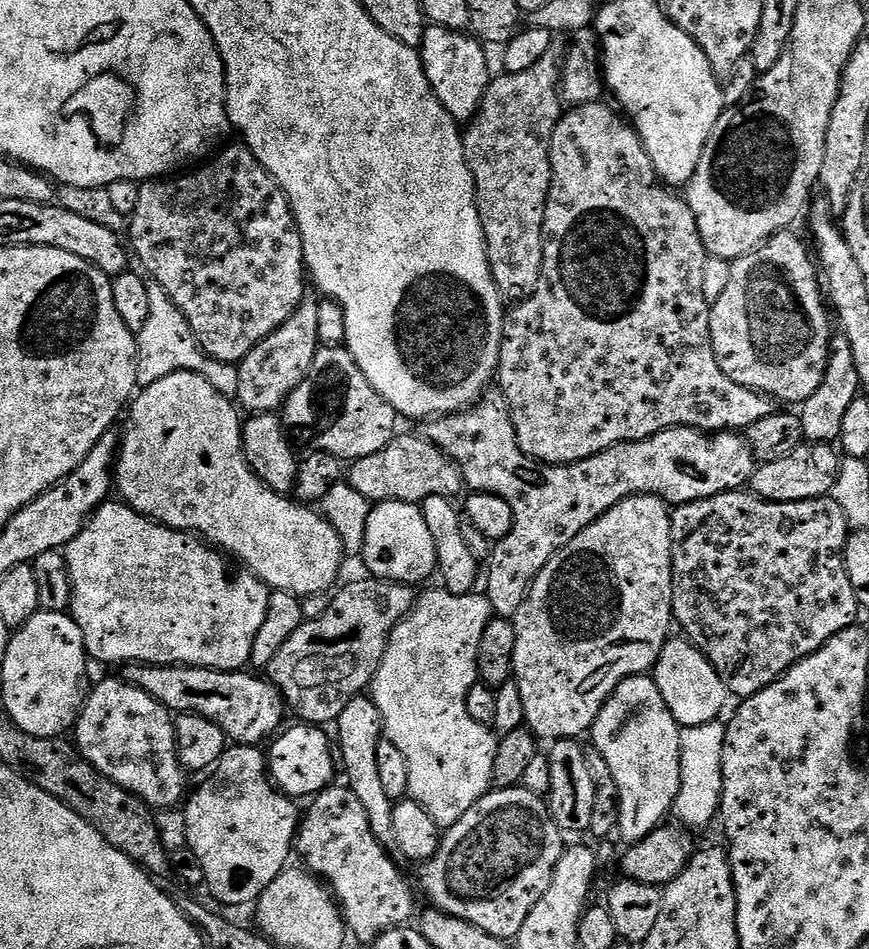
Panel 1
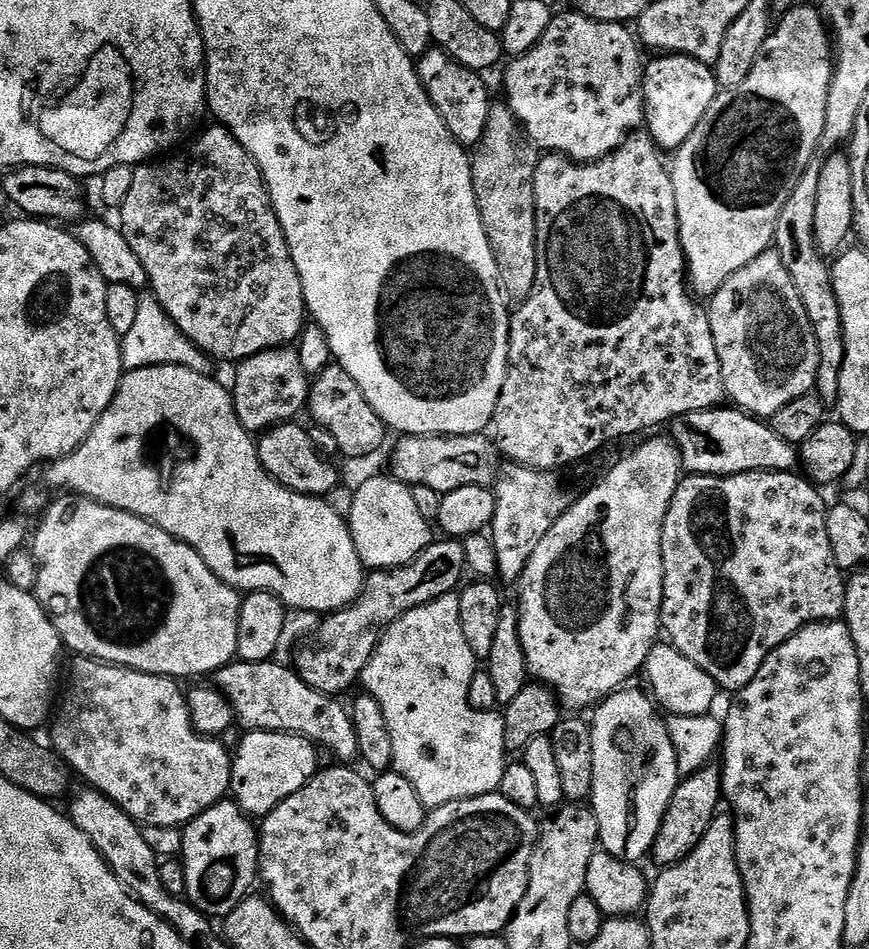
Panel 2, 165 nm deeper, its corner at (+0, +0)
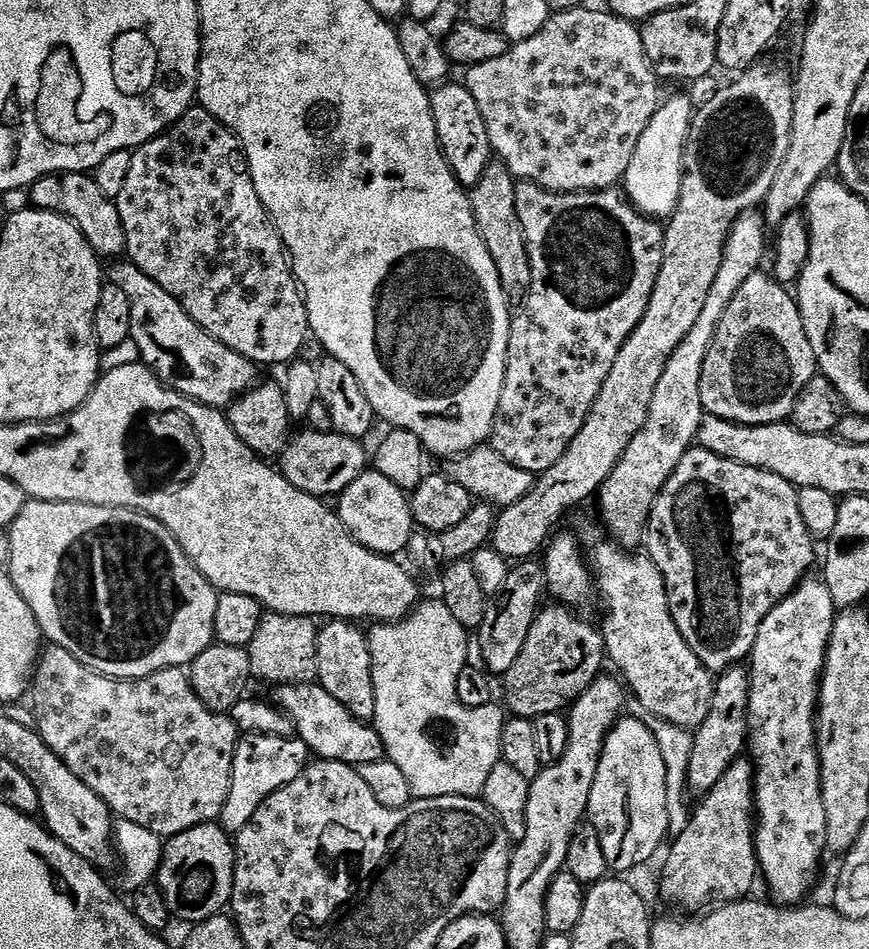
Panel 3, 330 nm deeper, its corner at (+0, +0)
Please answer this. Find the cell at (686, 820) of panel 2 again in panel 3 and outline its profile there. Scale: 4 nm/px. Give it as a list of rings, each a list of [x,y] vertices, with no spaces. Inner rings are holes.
[[[744,666],[728,668],[715,677],[710,710],[699,728],[695,729],[690,750],[690,770],[688,771],[688,792],[702,798],[714,786],[718,786],[718,778],[726,774],[726,770],[734,761],[741,759],[748,742],[748,707],[750,706],[750,690],[752,677]]]

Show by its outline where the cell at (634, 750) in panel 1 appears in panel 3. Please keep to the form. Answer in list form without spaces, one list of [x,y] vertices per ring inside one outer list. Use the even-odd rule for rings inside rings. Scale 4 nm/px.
[[[621,718],[612,727],[612,732],[606,738],[600,755],[594,790],[590,790],[588,816],[590,822],[598,830],[598,838],[602,842],[602,854],[606,854],[608,867],[616,874],[628,874],[624,872],[646,863],[659,850],[664,836],[669,835],[666,762],[662,762],[662,750],[658,750],[658,742],[651,730],[644,725],[643,719]]]

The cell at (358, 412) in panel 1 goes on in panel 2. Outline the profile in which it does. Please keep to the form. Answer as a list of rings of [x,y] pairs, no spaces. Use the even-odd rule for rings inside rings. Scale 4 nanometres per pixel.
[[[335,362],[321,370],[319,376],[311,381],[306,412],[307,415],[312,415],[311,423],[315,427],[325,428],[330,430],[330,434],[334,434],[341,453],[345,457],[370,454],[386,437],[386,426],[382,422],[382,418],[378,418],[374,406],[370,406],[370,402],[366,402],[362,390],[358,390],[358,382],[354,382],[354,378],[350,378],[350,374],[346,374],[346,370],[342,370],[340,365]]]

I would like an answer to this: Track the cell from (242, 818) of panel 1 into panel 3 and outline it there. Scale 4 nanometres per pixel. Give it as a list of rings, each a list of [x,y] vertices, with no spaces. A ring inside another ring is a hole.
[[[219,823],[199,824],[171,837],[164,845],[164,857],[155,879],[162,890],[162,898],[166,898],[169,913],[185,920],[188,926],[221,915],[232,903],[235,861],[233,837]]]

